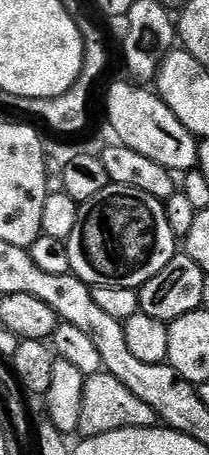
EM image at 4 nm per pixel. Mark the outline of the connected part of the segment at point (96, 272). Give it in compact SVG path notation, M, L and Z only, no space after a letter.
M109 184L101 195L93 195L93 199L82 202L77 215L77 227L67 237L67 250L71 272L81 278L86 285L101 287L129 287L138 289L157 271L165 267L177 256L177 238L169 228L169 219L165 215L164 202L153 199L153 195L145 195L145 191L137 191L137 187L121 187Z

